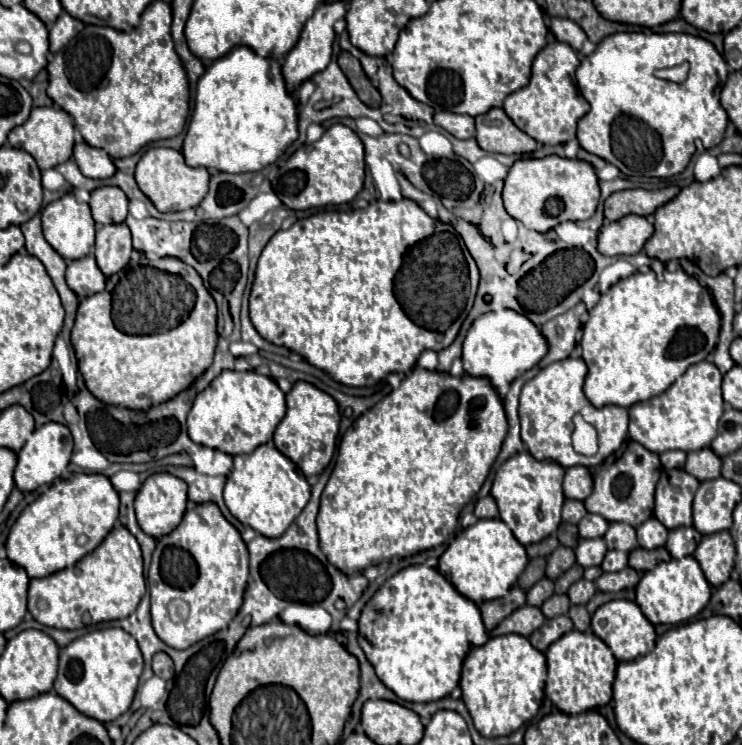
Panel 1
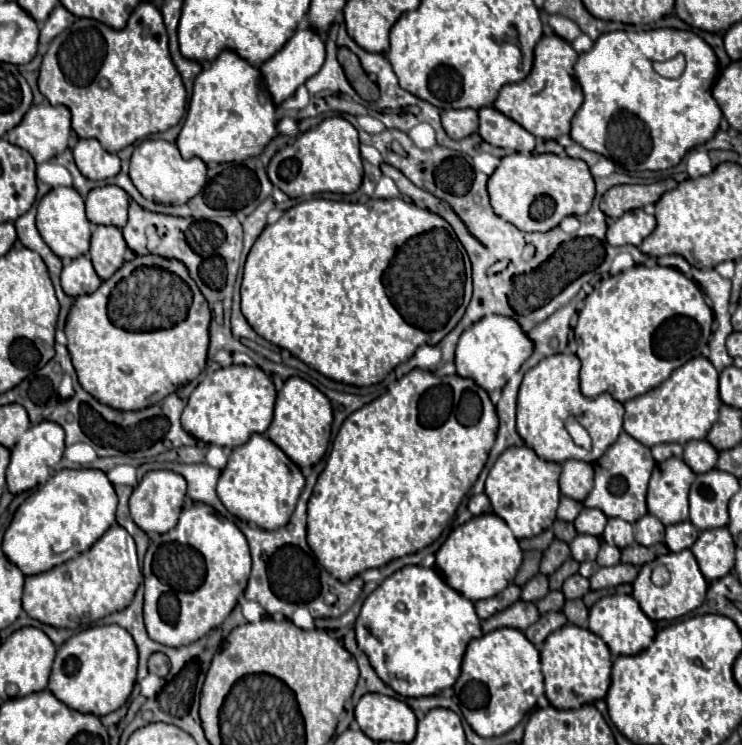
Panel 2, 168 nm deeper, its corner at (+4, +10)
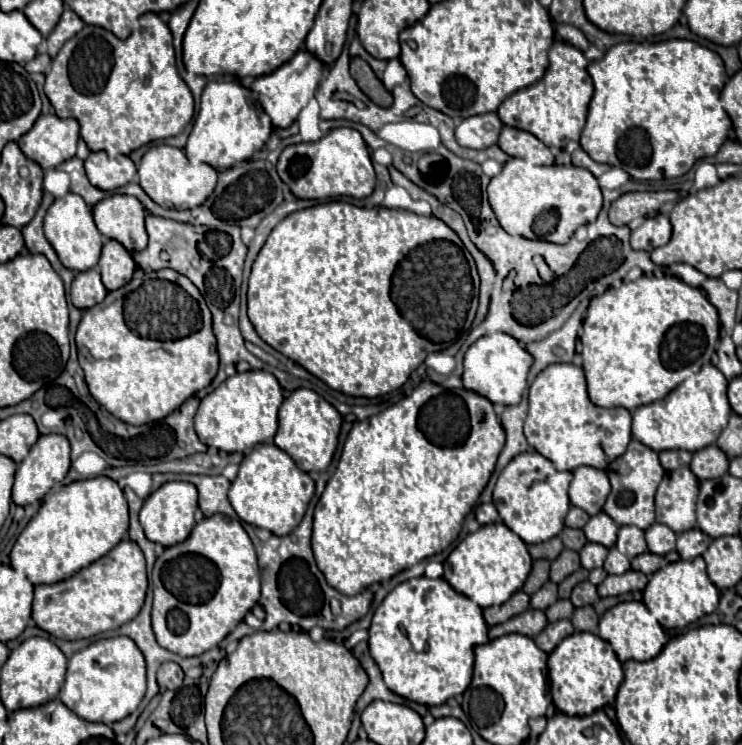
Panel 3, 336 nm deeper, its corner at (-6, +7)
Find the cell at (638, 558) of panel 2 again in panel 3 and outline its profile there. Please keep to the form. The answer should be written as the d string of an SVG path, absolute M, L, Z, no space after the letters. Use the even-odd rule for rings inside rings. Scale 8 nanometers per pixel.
M642 553L638 557L632 559L632 569L634 571L642 571L646 575L652 575L654 571L662 569L666 565L666 559L662 555L654 555L654 553Z

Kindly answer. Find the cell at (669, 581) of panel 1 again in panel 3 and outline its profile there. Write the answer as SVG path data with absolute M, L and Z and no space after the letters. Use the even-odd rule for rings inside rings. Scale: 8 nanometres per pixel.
M696 557L690 561L680 559L674 563L668 563L666 567L662 567L660 571L656 571L650 577L650 581L644 589L644 603L646 603L648 611L666 629L686 627L686 625L694 623L696 619L700 619L702 615L712 613L718 607L718 597L720 597L720 591L710 581L710 577L706 573L706 563L702 557Z

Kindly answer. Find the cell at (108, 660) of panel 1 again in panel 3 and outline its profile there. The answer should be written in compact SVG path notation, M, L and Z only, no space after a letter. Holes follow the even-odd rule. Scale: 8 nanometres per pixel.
M130 637L100 639L68 659L66 681L60 689L60 701L86 721L112 725L134 713L146 693L146 663L142 651Z

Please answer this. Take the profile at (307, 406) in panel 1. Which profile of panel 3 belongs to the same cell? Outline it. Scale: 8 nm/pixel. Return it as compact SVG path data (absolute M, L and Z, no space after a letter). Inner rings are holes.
M296 389L284 399L280 407L278 433L274 437L274 443L282 451L286 451L302 471L324 471L330 465L332 455L336 451L340 425L340 413L324 397L320 397L312 389Z

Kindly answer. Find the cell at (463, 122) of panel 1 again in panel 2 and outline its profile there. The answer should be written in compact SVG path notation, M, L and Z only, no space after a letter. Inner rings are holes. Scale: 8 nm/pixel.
M472 108L466 110L444 110L442 126L450 138L466 138L478 130L478 112Z

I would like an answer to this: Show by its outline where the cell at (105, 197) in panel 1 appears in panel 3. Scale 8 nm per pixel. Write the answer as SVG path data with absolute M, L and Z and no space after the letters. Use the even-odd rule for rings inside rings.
M110 195L94 205L92 213L102 235L120 241L128 251L146 247L144 207L136 197Z

